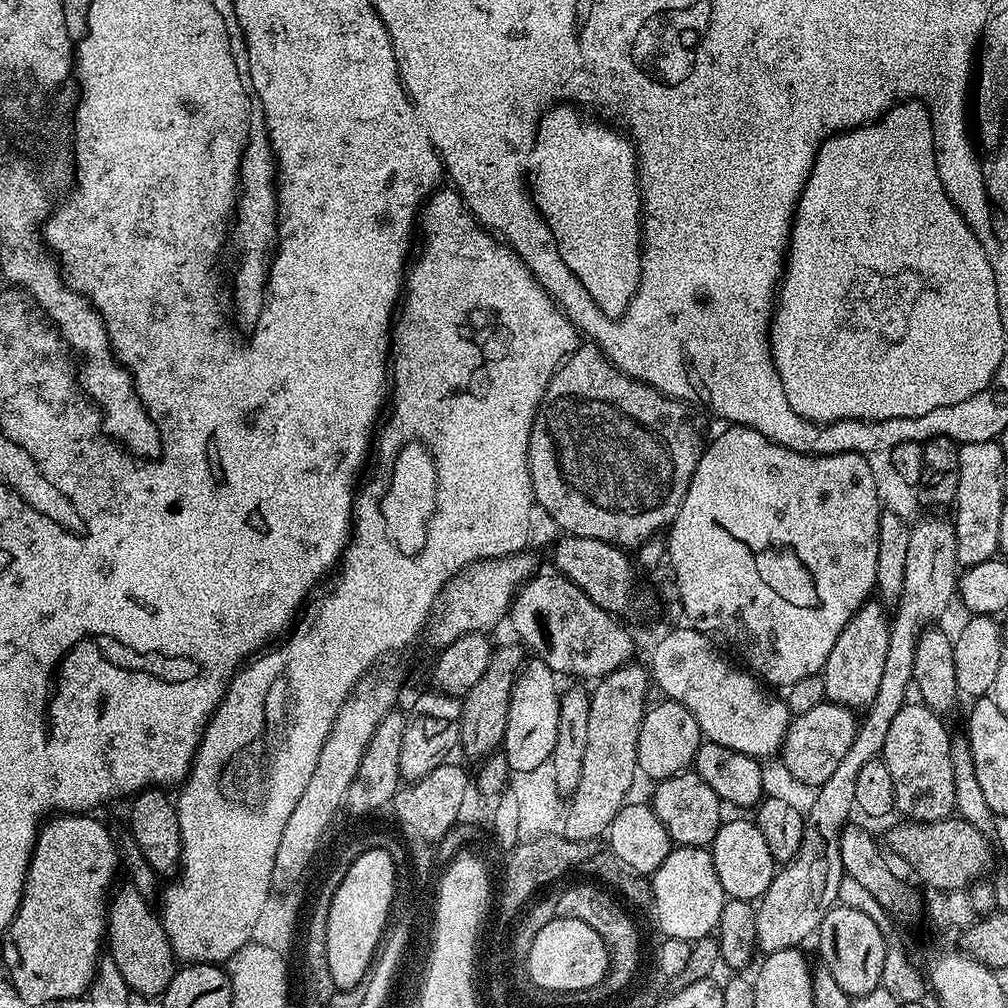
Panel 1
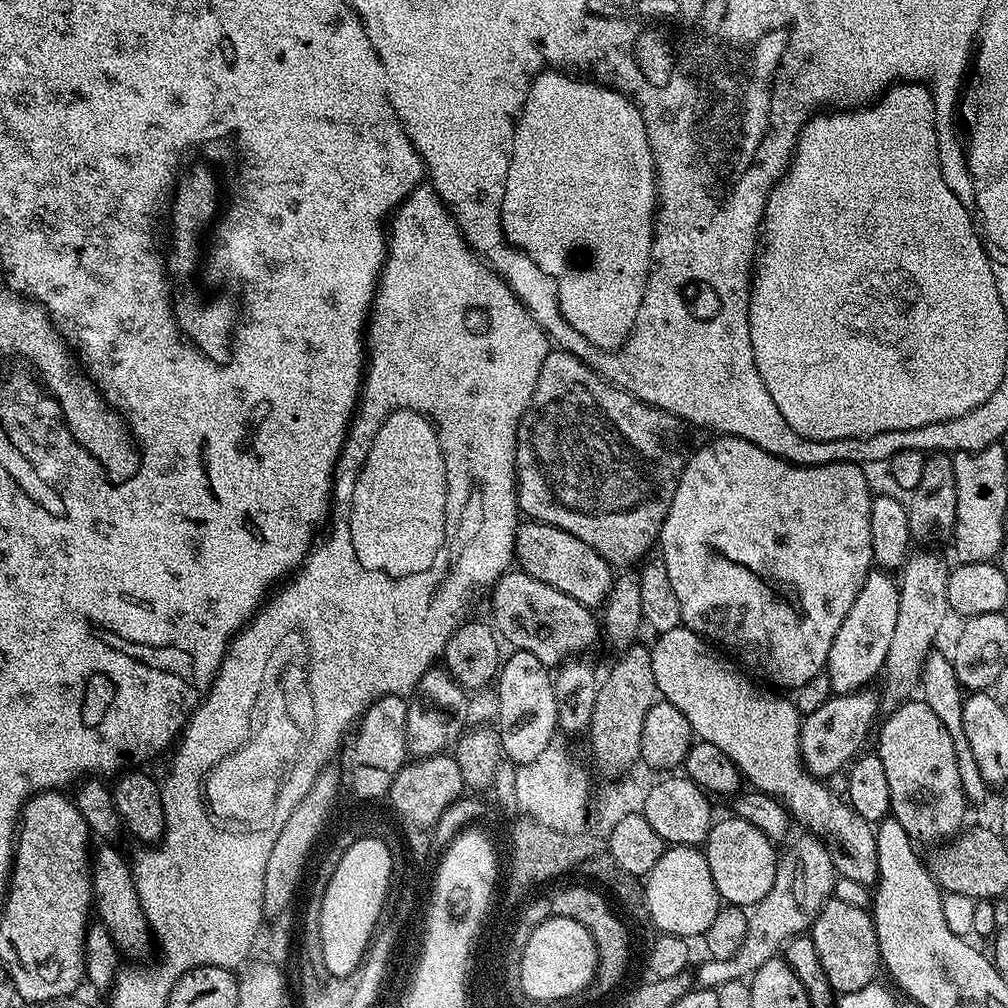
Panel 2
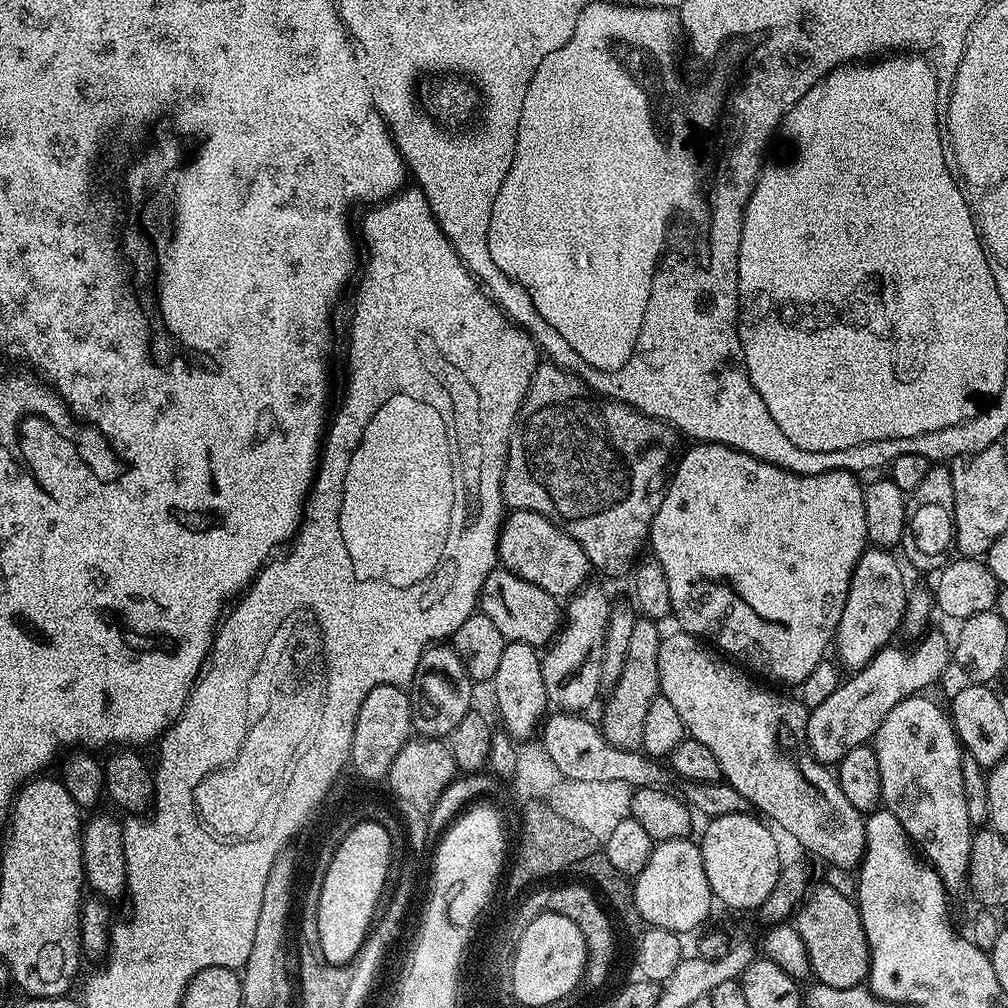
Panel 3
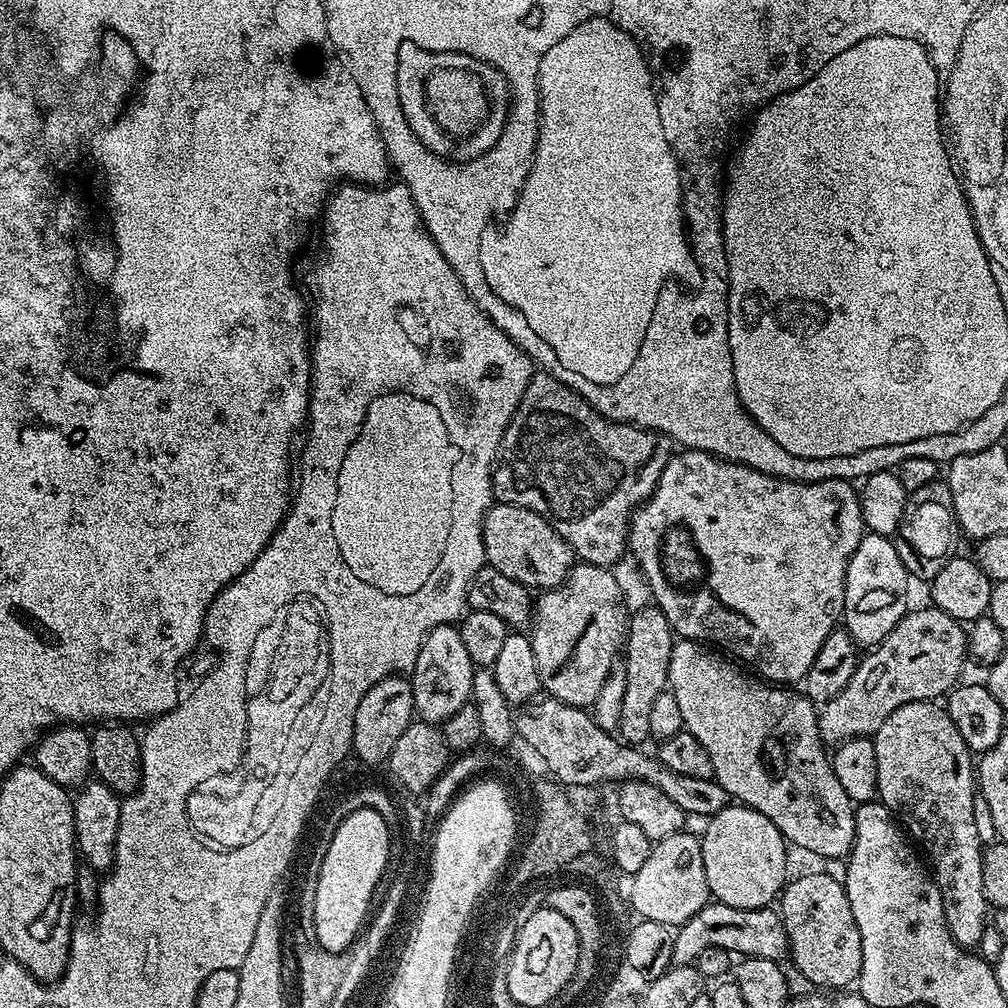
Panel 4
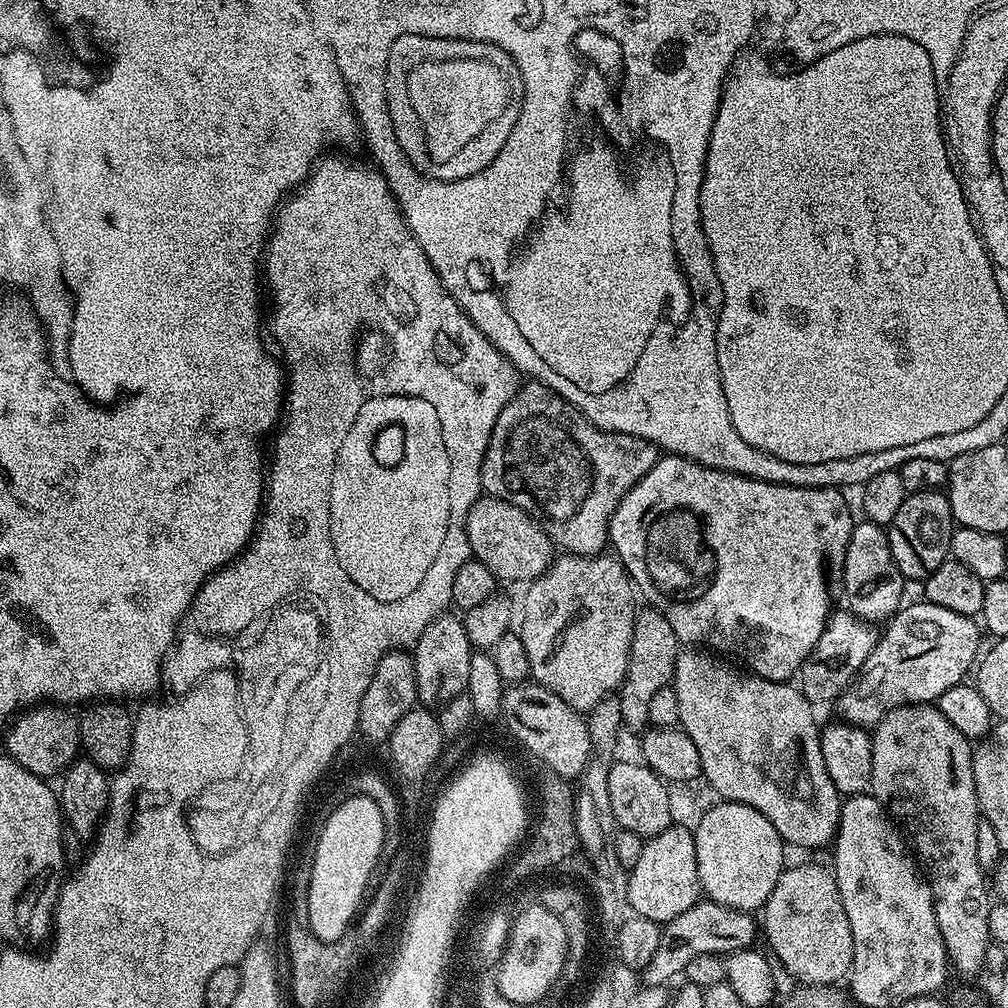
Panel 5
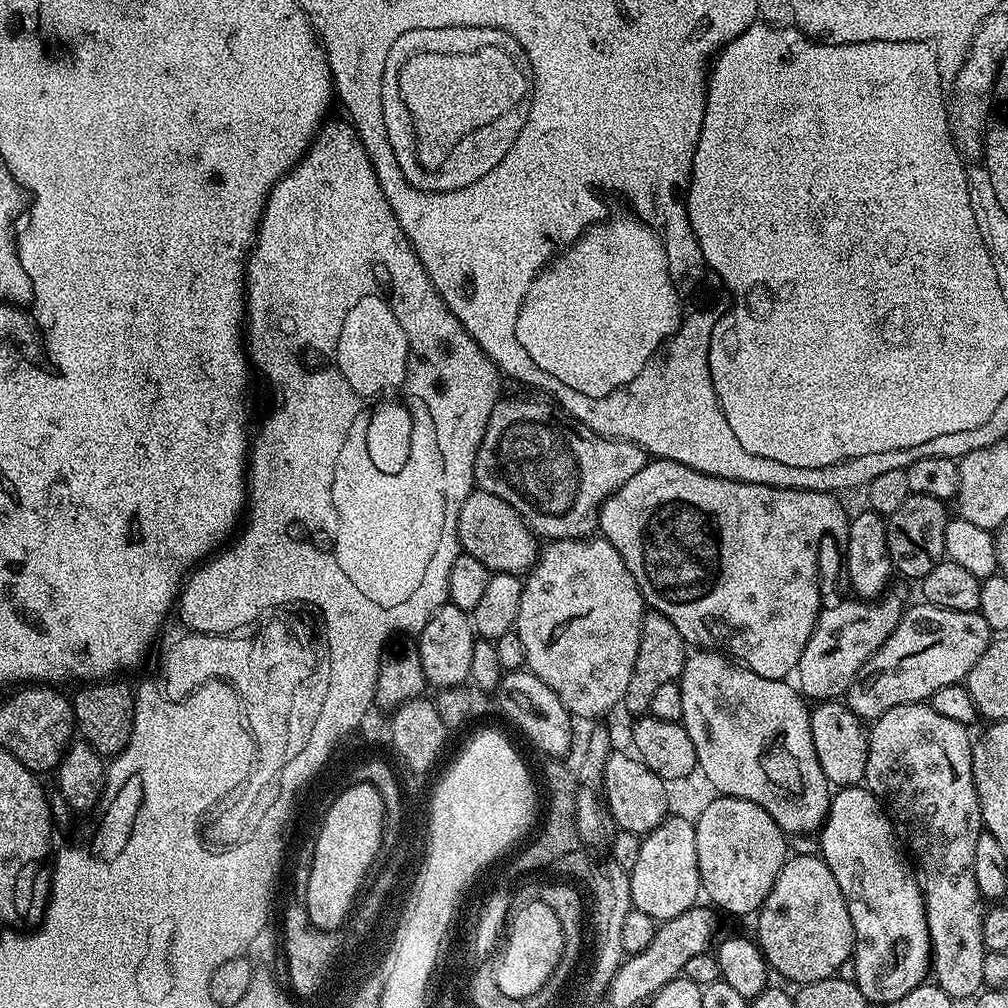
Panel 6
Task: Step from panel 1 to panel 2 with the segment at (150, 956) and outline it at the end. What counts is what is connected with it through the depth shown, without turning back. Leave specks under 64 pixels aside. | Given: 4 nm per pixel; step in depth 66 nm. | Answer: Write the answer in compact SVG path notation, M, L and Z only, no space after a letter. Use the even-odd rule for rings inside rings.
M100 846L92 856L92 898L95 915L100 915L99 923L110 930L117 949L125 957L144 956L148 947L153 947L154 937L148 926L148 919L140 905L136 883L132 877L129 857L124 857L116 846ZM128 955L128 956L127 956Z

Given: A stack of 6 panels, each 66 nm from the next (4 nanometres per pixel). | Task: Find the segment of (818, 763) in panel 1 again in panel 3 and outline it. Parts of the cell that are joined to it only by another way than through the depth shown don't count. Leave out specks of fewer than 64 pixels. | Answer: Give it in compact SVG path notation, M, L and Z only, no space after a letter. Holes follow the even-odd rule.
M929 631L921 635L913 648L884 648L866 667L853 671L818 706L808 714L806 736L812 757L820 764L835 766L850 750L868 744L875 737L882 718L898 706L907 696L923 693L950 666L950 640L940 632ZM929 635L929 636L928 636Z

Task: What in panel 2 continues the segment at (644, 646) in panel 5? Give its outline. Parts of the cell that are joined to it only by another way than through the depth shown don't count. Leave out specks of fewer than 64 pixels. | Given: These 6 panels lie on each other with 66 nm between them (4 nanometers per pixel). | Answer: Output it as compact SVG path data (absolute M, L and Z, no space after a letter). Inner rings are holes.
M636 642L618 657L620 661L609 670L608 677L599 681L592 721L586 729L587 735L592 735L592 756L608 778L628 772L631 765L640 760L642 722L646 722L646 710L658 699L651 651Z

